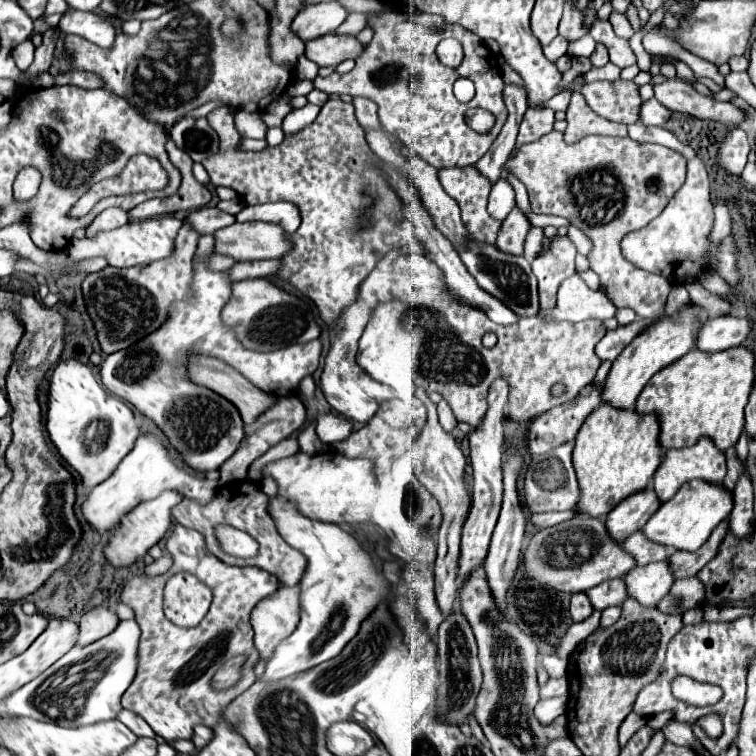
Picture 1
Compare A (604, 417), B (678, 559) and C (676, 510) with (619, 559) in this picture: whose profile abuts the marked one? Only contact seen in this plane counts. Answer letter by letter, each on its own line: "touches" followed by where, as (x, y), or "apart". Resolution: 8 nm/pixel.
A: touches (588, 515)
B: apart
C: apart

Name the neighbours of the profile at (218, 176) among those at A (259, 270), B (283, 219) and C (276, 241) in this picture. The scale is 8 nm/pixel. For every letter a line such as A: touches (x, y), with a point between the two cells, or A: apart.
A: touches (277, 268)
B: touches (285, 201)
C: touches (289, 248)

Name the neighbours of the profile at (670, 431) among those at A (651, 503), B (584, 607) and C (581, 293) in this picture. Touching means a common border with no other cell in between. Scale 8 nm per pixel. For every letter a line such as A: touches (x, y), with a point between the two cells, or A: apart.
A: apart
B: apart
C: apart

